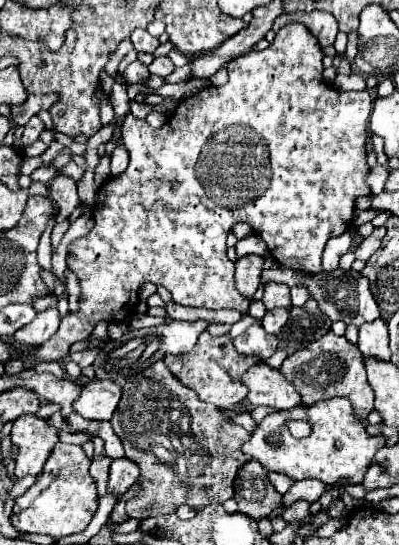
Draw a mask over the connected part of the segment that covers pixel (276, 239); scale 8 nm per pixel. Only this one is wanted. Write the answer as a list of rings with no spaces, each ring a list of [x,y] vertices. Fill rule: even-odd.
[[[292,23],[292,25],[284,25],[274,41],[270,43],[268,49],[264,51],[248,51],[236,59],[232,59],[228,63],[228,83],[224,87],[206,87],[200,93],[180,101],[180,107],[174,111],[174,115],[160,127],[160,129],[152,129],[146,119],[138,119],[132,113],[126,115],[124,125],[122,125],[122,139],[124,145],[130,153],[130,163],[128,169],[118,175],[118,177],[110,177],[106,183],[102,183],[104,187],[98,189],[98,199],[92,207],[92,217],[94,217],[94,227],[92,231],[82,237],[76,239],[70,247],[68,247],[68,267],[78,275],[80,279],[80,311],[78,313],[68,313],[62,323],[60,323],[56,335],[46,341],[42,347],[38,347],[34,351],[34,355],[42,361],[58,361],[62,357],[68,355],[68,349],[72,343],[88,339],[92,333],[92,327],[98,321],[126,321],[132,313],[134,313],[134,305],[136,305],[136,295],[138,295],[138,287],[146,281],[156,283],[156,285],[164,285],[170,295],[172,301],[180,303],[180,305],[190,305],[190,307],[206,307],[206,309],[236,309],[240,313],[248,313],[248,299],[242,297],[236,291],[234,285],[234,263],[230,263],[230,259],[226,257],[226,235],[228,231],[238,223],[238,221],[246,221],[268,245],[272,257],[288,269],[296,269],[296,271],[306,271],[306,273],[318,273],[322,269],[322,251],[324,245],[330,237],[342,235],[348,227],[350,221],[354,217],[354,203],[356,197],[360,195],[370,195],[370,187],[366,183],[366,177],[370,173],[370,165],[366,163],[366,139],[368,139],[368,117],[372,113],[372,97],[370,93],[364,91],[340,91],[336,87],[330,87],[324,83],[322,79],[322,65],[324,59],[324,51],[320,47],[320,43],[312,37],[310,29],[302,23]]]

